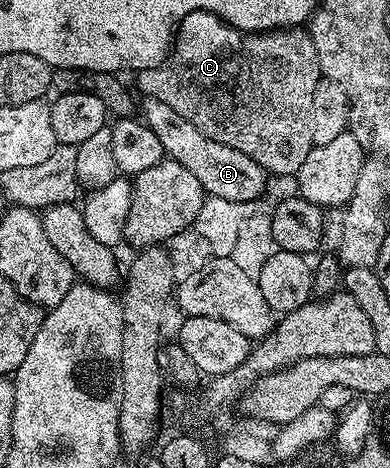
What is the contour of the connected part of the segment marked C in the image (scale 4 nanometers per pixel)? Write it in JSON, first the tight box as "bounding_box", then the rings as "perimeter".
{"bounding_box":[137,17,320,176],"perimeter":[[[218,17],[184,19],[167,58],[161,61],[161,65],[140,71],[137,75],[139,87],[146,98],[169,105],[173,113],[197,125],[205,137],[221,141],[221,145],[241,149],[241,153],[253,157],[253,161],[272,176],[294,176],[301,169],[301,161],[309,157],[311,148],[315,146],[311,114],[313,92],[317,90],[320,78],[319,58],[310,30],[297,26],[244,33]]]}

